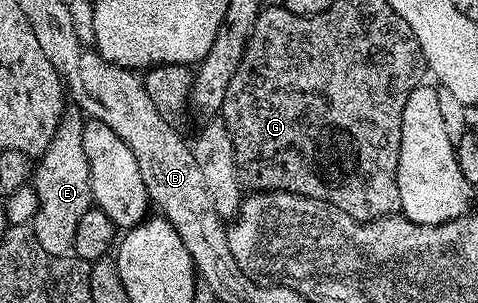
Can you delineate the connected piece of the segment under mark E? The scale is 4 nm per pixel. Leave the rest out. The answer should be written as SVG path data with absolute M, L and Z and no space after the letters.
M75 105L69 106L64 116L60 118L60 124L50 145L43 148L41 155L44 156L41 157L40 163L38 159L32 172L30 186L37 193L37 211L30 226L32 232L38 237L38 245L42 245L42 249L46 249L46 253L51 255L67 255L73 250L78 223L82 220L83 214L94 207L90 185L90 165L86 161L86 149L82 145L85 122L84 112Z

